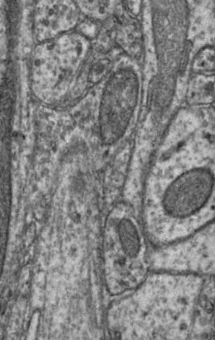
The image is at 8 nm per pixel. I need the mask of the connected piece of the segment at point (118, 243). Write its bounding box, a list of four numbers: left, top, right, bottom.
[102,200,149,295]

